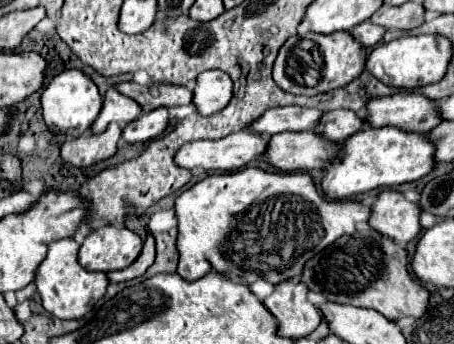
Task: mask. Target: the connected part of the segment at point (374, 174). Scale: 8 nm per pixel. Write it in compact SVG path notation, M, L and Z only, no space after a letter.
M365 127L341 145L341 155L325 169L323 191L331 199L349 199L353 195L377 189L397 187L429 175L435 167L433 145L421 133L409 133L397 127Z

